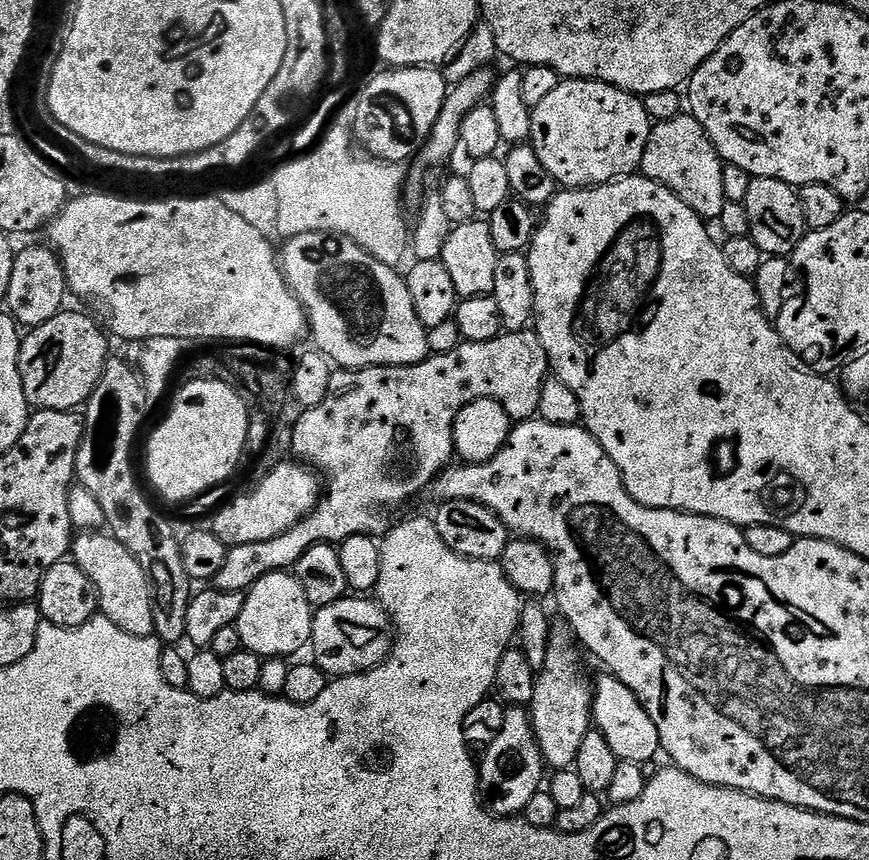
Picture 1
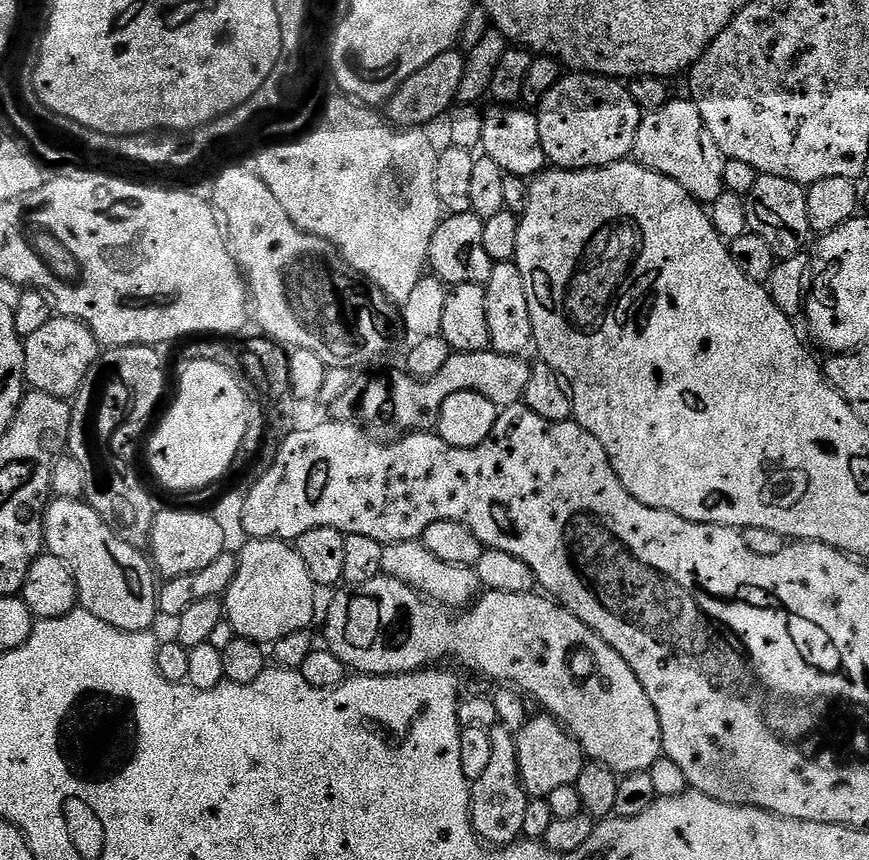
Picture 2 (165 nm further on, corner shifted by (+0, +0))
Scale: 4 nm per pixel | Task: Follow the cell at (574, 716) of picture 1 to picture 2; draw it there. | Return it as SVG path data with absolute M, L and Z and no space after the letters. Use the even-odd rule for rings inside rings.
M541 714L531 717L520 732L515 733L518 750L518 770L522 786L529 797L547 798L554 790L578 782L586 757L582 746L565 729L555 716Z

